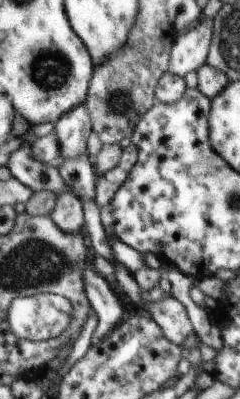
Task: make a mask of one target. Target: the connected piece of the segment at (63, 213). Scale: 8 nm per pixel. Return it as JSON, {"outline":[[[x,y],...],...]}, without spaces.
{"outline":[[[59,193],[55,207],[50,214],[51,220],[65,233],[84,234],[84,211],[81,201],[71,193]]]}

